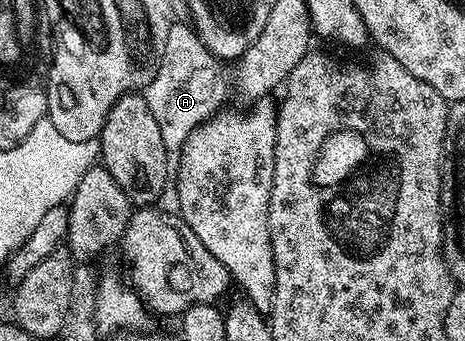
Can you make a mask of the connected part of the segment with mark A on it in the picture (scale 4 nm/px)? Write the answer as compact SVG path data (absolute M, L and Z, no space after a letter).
M175 23L171 31L167 31L161 66L143 93L147 107L151 107L151 115L155 115L155 123L159 123L163 147L170 151L180 151L183 143L187 143L187 135L218 112L226 104L229 89L231 93L231 81L225 78L226 66L221 58L207 51L192 24L184 24Z

